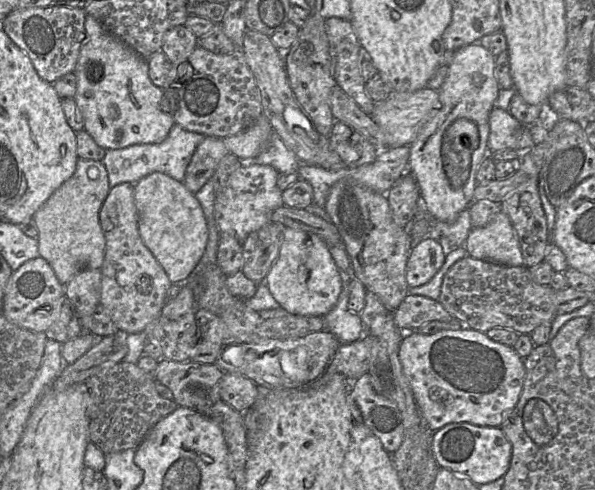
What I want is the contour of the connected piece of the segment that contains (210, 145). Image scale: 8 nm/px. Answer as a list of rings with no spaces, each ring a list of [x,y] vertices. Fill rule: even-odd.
[[[206,136],[197,146],[188,164],[184,185],[195,194],[214,174],[221,159],[229,153],[223,138]]]

